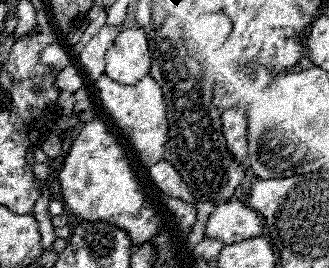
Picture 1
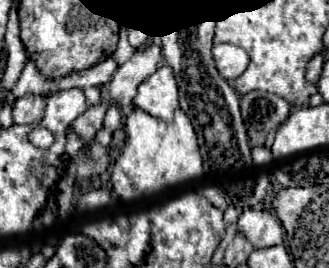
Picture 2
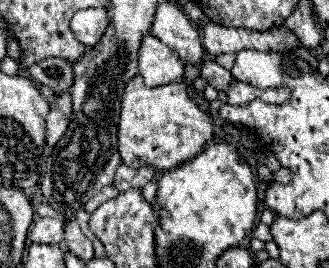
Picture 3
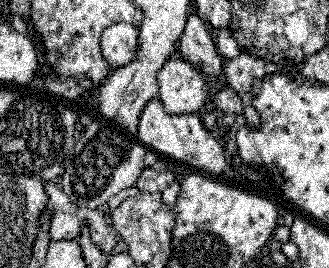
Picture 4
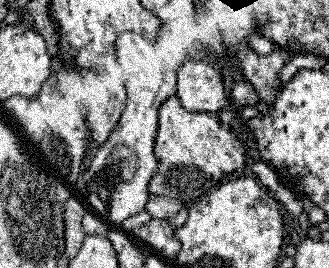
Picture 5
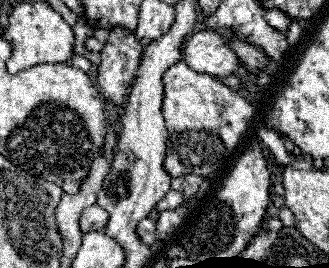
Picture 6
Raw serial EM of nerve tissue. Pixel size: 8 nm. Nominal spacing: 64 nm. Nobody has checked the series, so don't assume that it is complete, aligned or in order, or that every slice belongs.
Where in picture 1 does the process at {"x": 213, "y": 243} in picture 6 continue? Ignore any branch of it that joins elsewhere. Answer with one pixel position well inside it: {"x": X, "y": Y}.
{"x": 109, "y": 175}

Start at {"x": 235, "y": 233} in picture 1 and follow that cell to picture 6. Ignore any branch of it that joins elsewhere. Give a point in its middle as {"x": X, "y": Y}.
{"x": 93, "y": 219}

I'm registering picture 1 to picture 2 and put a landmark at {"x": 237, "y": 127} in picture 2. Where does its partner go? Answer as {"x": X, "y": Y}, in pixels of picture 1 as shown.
{"x": 211, "y": 83}

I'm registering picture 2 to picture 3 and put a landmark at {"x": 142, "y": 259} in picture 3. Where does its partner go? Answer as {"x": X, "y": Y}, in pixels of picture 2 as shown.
{"x": 175, "y": 265}

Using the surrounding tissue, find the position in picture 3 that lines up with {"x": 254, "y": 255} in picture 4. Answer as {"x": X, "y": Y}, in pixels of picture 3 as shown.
{"x": 233, "y": 253}

